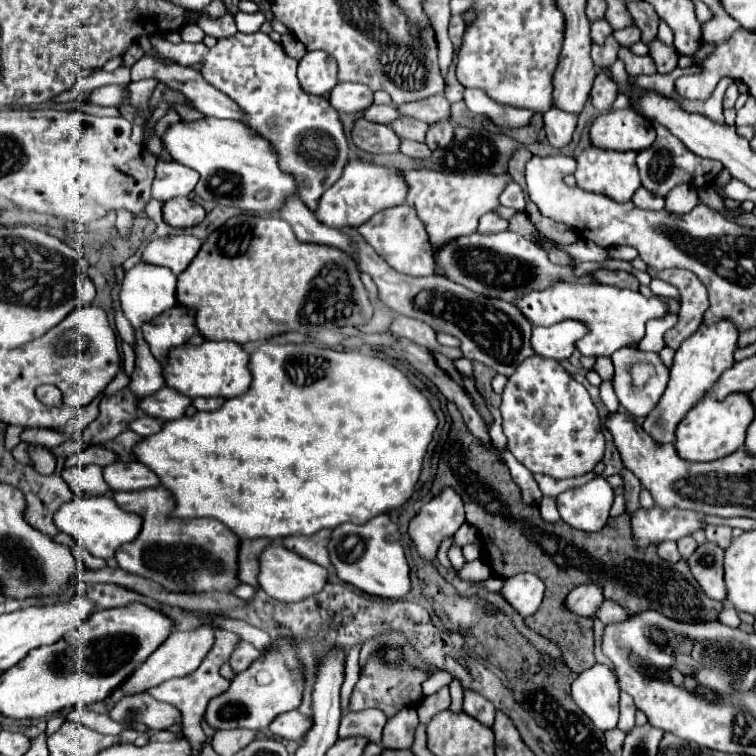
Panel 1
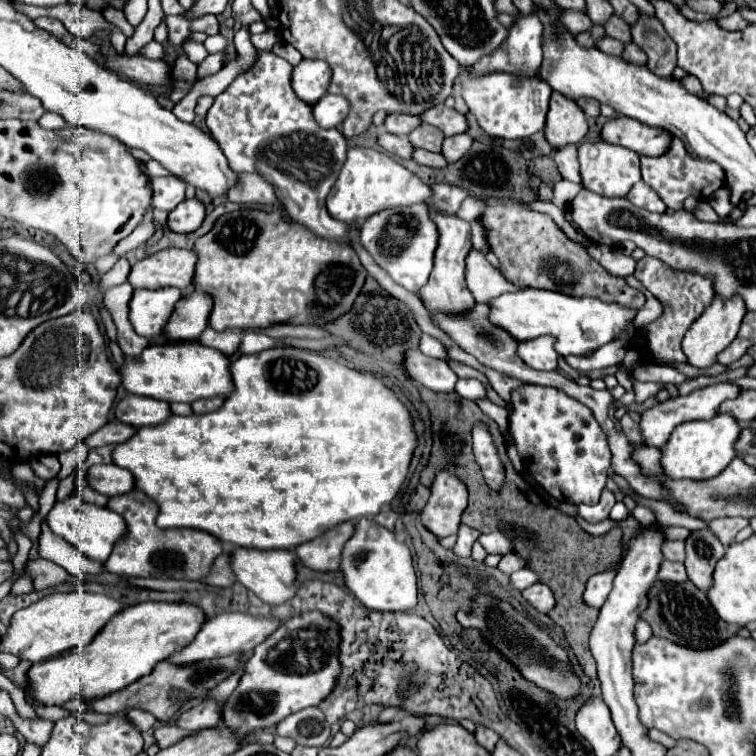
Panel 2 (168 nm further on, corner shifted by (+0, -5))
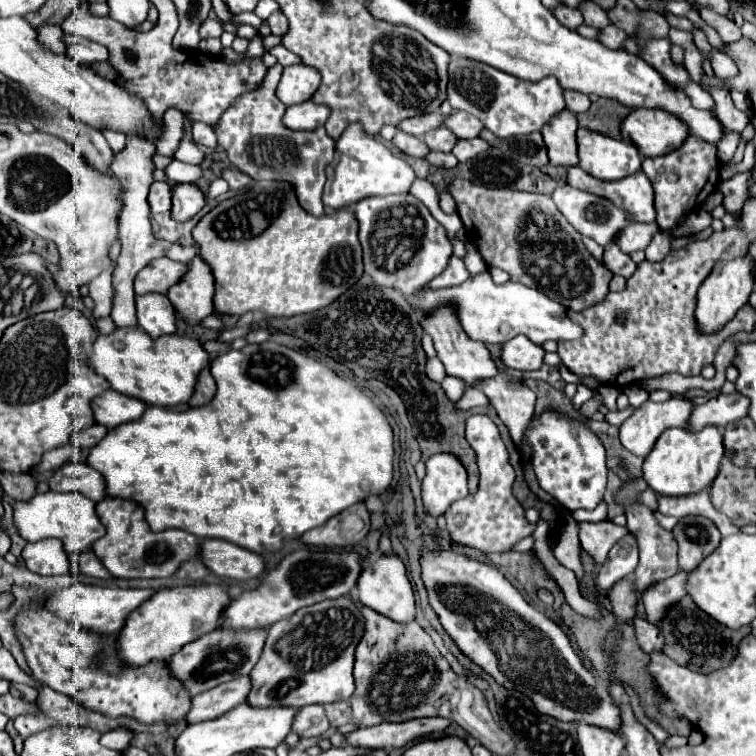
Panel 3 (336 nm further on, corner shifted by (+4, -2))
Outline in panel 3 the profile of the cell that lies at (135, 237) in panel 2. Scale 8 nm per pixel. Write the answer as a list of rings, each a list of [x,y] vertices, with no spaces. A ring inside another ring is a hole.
[[[104,130],[104,138],[110,142],[110,148],[112,148],[114,156],[116,156],[116,154],[120,154],[120,152],[122,152],[122,148],[126,146],[126,136],[124,136],[124,134],[120,134],[120,132]]]

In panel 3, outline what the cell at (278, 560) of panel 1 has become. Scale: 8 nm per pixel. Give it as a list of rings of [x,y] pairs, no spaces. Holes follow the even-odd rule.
[[[206,538],[200,544],[202,562],[218,576],[230,580],[252,580],[266,572],[266,560],[246,548],[238,548],[226,540]]]

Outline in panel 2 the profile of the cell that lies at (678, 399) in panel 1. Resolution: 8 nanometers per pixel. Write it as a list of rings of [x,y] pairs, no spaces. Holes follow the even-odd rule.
[[[714,295],[712,303],[702,311],[702,315],[690,325],[688,333],[684,335],[682,349],[684,349],[684,353],[688,357],[688,363],[696,365],[696,367],[710,367],[710,365],[714,365],[716,355],[720,351],[724,351],[736,339],[740,323],[742,323],[746,311],[748,309],[746,309],[742,297],[738,297],[738,295],[732,295],[732,297]]]

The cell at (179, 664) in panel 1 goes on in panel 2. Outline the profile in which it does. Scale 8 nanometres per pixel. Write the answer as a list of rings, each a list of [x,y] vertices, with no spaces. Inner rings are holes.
[[[224,611],[224,613],[218,613],[210,619],[206,619],[206,623],[198,631],[196,639],[166,661],[186,665],[186,663],[196,663],[202,659],[214,659],[214,657],[232,655],[232,653],[250,653],[256,645],[260,645],[266,637],[270,637],[278,629],[278,625],[280,625],[278,619],[254,617],[250,613],[240,613],[240,611]]]

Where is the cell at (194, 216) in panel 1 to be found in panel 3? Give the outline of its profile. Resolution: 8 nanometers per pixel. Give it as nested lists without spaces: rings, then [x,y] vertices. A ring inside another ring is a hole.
[[[176,184],[172,188],[170,216],[176,222],[188,222],[204,206],[204,194],[196,184]]]

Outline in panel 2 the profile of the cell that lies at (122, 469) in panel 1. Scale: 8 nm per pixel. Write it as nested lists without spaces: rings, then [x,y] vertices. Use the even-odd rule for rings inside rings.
[[[92,465],[82,475],[88,487],[106,497],[116,497],[134,489],[134,477],[122,467],[114,465]]]

